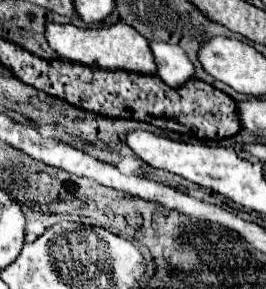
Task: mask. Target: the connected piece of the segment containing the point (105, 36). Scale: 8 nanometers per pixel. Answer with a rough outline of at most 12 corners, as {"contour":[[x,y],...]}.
{"contour":[[46,24],[50,48],[90,68],[156,74],[128,24]]}

